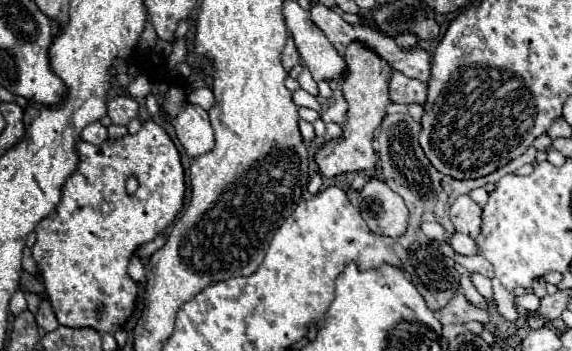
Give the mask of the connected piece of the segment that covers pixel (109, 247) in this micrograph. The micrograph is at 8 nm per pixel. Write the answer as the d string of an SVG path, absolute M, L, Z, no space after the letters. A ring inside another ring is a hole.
M146 121L134 135L106 141L102 147L78 141L78 153L80 165L76 173L64 183L62 201L58 203L56 211L50 217L42 219L34 229L36 243L32 247L32 255L40 267L48 299L60 325L92 327L96 331L114 333L122 329L122 325L134 313L134 303L138 295L136 283L126 273L128 261L142 243L148 243L158 233L166 231L166 227L180 213L186 193L184 169L172 139L154 121ZM128 177L136 177L140 183L136 195L128 195L124 189ZM98 305L104 305L100 313L96 313Z

